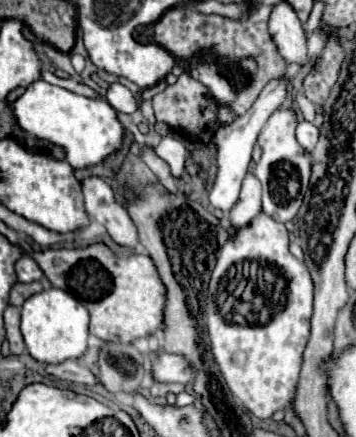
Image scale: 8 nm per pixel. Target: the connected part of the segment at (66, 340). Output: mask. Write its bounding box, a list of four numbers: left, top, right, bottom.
[21,289,89,363]

